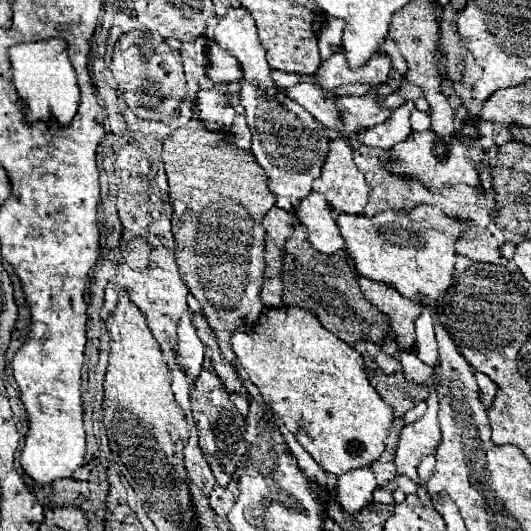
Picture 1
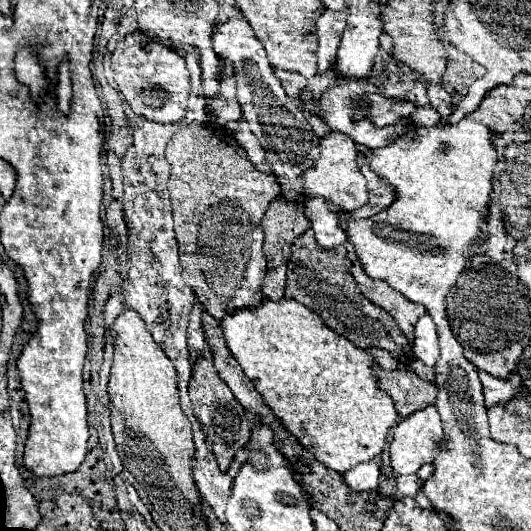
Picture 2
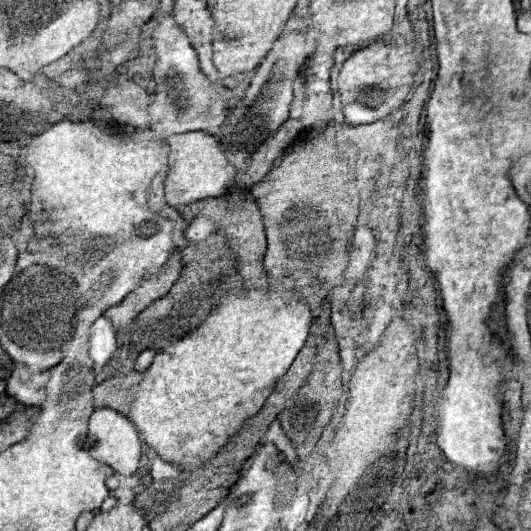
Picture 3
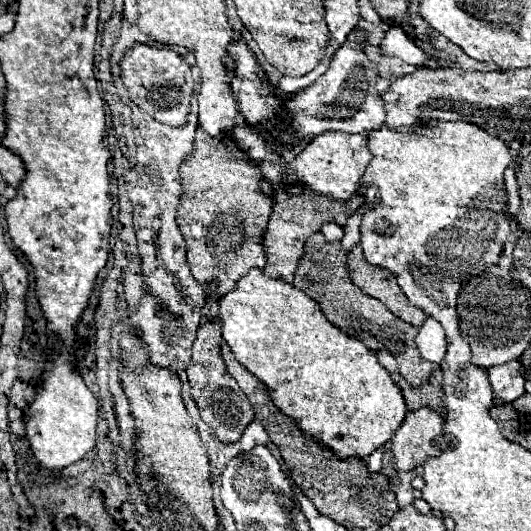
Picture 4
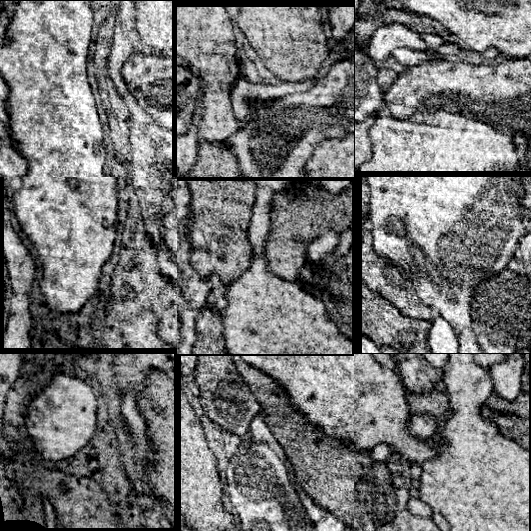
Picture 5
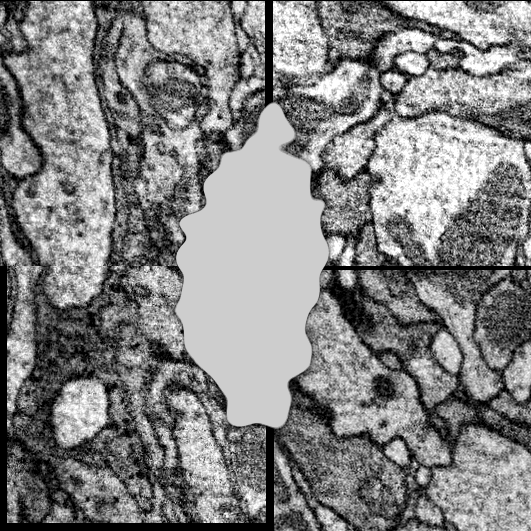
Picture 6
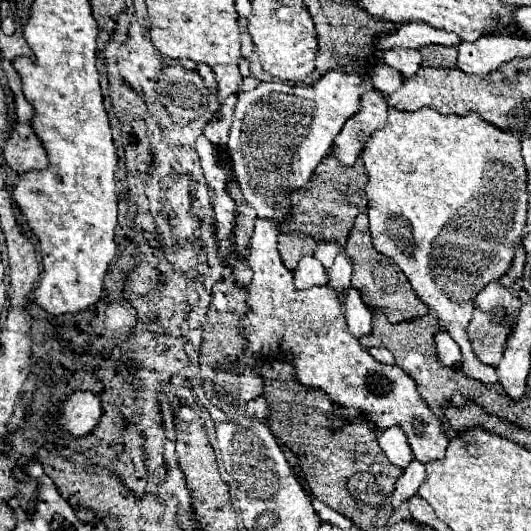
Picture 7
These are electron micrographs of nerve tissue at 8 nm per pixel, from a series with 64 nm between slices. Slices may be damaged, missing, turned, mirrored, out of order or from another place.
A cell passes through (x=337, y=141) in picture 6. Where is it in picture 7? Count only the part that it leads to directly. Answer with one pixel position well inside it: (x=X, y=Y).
(x=347, y=146)

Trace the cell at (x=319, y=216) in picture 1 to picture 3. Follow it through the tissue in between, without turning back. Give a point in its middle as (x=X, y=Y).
(x=198, y=231)

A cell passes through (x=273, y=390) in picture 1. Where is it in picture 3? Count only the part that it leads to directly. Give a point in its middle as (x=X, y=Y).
(x=196, y=393)

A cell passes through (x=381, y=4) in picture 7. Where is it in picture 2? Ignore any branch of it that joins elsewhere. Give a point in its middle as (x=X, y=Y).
(x=511, y=26)

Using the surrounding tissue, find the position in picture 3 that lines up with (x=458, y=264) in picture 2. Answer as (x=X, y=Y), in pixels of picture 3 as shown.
(x=72, y=264)

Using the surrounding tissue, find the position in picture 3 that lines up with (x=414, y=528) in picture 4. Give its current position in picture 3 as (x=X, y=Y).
(x=116, y=528)

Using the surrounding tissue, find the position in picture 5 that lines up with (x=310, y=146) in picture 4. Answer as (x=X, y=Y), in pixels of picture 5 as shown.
(x=309, y=152)

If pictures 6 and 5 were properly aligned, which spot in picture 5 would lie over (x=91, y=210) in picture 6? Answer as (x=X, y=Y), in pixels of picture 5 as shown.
(x=96, y=202)

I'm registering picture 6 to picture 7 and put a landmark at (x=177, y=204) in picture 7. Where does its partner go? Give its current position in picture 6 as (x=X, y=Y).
(x=176, y=205)

